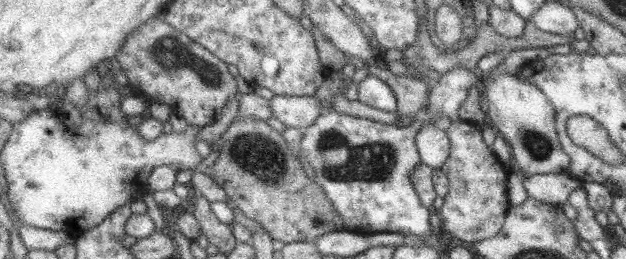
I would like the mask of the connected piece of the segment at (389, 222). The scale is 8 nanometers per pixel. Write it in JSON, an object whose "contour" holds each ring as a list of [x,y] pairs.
{"contour":[[[330,109],[323,111],[309,127],[301,131],[299,152],[307,159],[313,171],[313,179],[321,186],[326,199],[347,229],[359,234],[389,232],[405,236],[411,233],[417,237],[427,237],[427,234],[434,233],[427,220],[429,208],[420,202],[408,178],[409,170],[420,163],[415,136],[421,125],[420,118],[407,121],[403,127],[397,127]]]}

